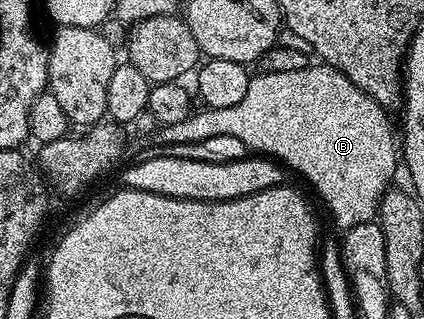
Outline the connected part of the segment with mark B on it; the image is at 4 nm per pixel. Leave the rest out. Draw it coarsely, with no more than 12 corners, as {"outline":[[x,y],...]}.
{"outline":[[323,62],[157,127],[238,138],[312,183],[340,230],[398,168],[389,113]]}

